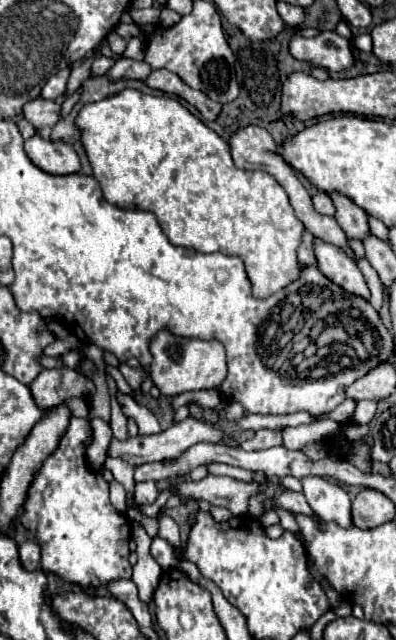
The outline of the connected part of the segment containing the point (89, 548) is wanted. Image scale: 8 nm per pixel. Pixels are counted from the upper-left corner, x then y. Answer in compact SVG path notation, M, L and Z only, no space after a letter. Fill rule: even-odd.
M71 419L59 447L35 474L27 489L27 503L19 515L23 527L37 535L41 545L41 569L83 589L105 587L117 579L131 579L131 525L109 503L109 485L103 475L93 473L85 461L85 439L89 433L91 425L87 419Z

